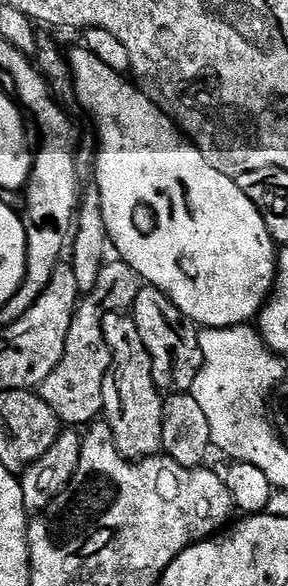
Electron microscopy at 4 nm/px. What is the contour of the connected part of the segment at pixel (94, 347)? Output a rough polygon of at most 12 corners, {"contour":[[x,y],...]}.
{"contour":[[102,266],[77,304],[58,366],[38,389],[61,425],[103,413],[105,312],[131,309],[140,275]]}

